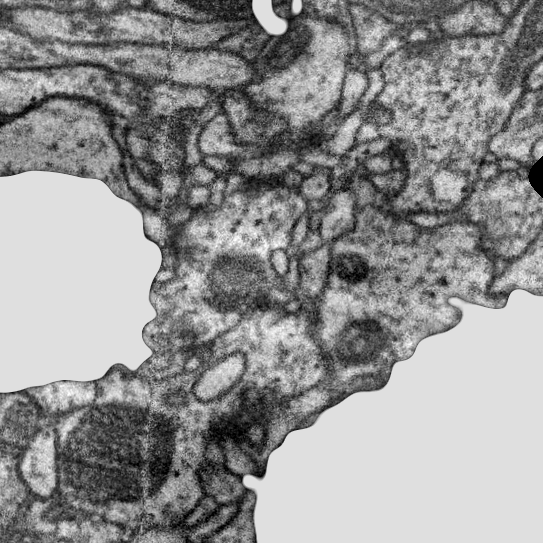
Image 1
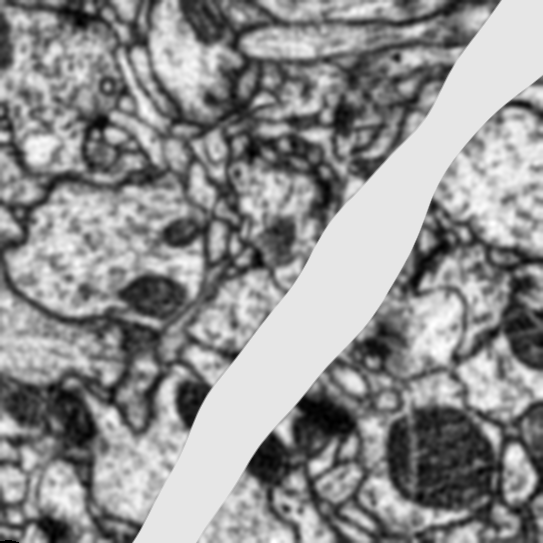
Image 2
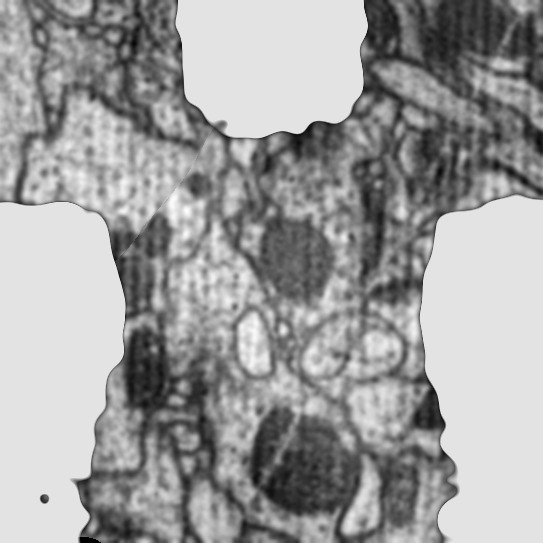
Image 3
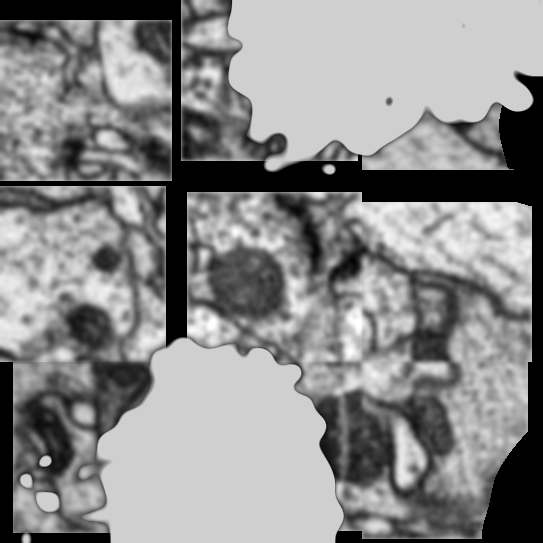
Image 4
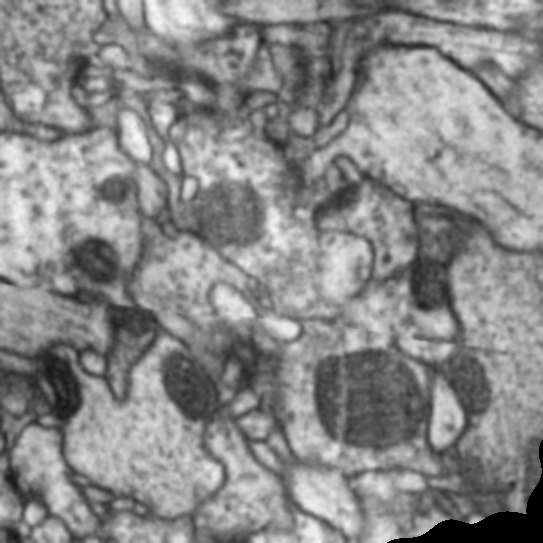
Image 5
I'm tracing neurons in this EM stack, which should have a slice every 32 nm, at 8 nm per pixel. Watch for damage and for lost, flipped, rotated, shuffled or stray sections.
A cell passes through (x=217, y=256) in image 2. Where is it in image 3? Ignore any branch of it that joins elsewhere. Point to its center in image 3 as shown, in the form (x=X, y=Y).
(x=233, y=201)

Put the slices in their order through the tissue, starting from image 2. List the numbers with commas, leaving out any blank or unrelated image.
2, 1, 5, 4, 3

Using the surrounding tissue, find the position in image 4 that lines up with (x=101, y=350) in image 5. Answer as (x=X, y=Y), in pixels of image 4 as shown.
(x=91, y=401)

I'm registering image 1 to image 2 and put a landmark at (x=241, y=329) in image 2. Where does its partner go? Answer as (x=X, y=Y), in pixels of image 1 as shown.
(x=265, y=373)

